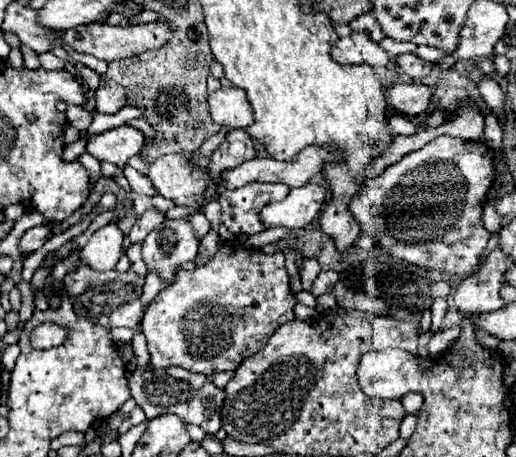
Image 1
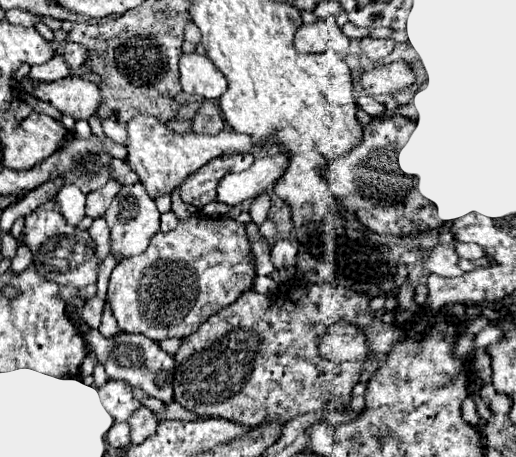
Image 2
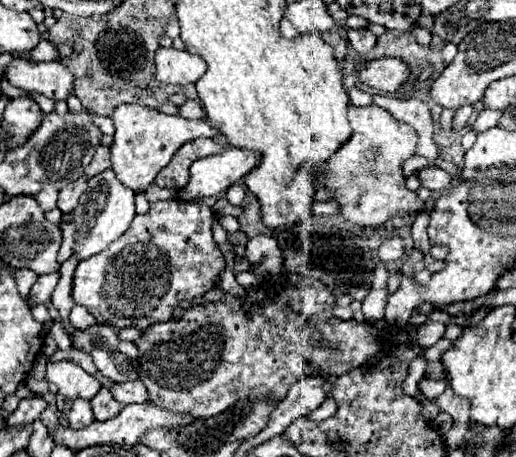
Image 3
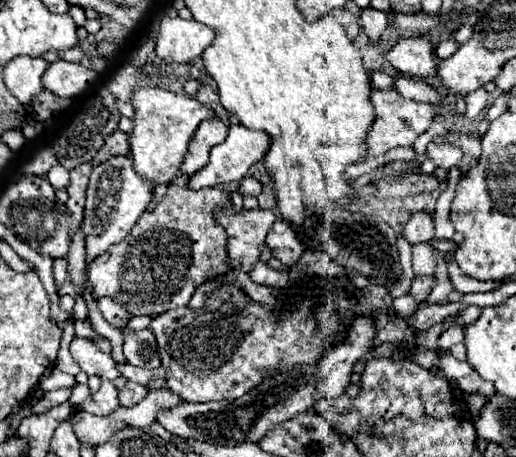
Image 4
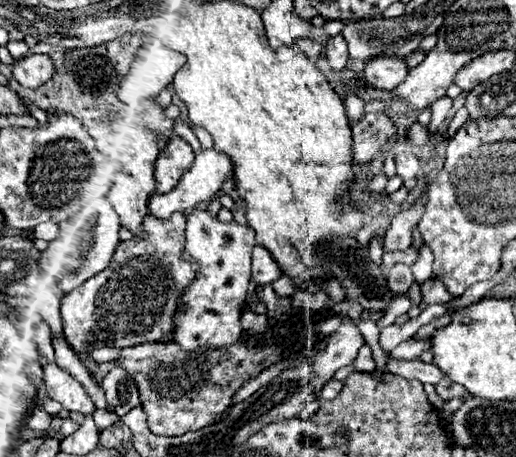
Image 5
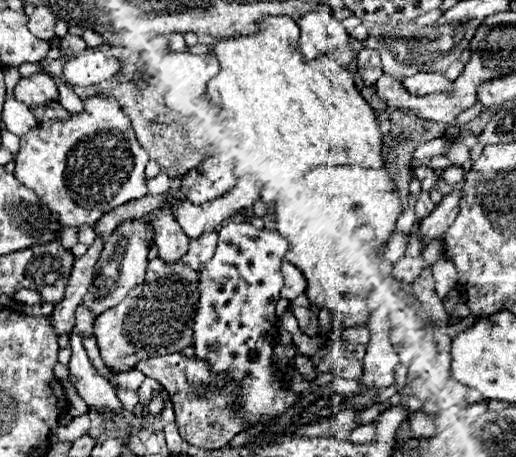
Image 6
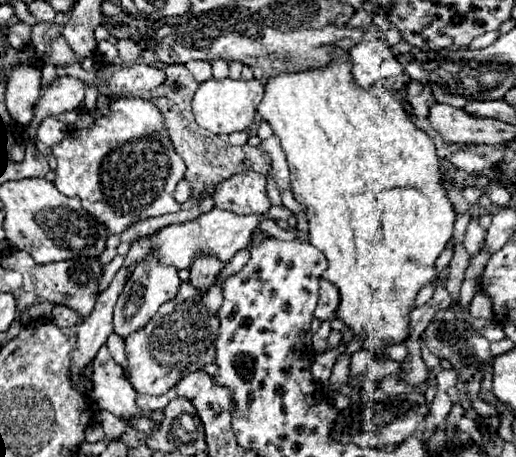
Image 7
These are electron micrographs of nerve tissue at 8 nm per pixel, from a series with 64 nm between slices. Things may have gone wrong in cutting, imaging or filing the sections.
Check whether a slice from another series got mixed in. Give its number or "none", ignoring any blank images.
none

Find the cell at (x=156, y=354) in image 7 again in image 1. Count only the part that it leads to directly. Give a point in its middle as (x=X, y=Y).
(x=182, y=328)

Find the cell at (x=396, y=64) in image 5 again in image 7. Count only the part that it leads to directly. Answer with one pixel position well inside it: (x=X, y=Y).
(x=500, y=110)

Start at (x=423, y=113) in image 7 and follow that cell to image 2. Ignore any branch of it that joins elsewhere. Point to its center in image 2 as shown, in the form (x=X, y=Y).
(x=379, y=50)

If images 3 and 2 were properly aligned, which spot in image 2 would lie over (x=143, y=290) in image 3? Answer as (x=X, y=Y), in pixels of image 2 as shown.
(x=173, y=300)

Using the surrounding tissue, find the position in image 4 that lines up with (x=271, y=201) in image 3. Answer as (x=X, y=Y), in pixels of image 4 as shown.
(x=292, y=182)

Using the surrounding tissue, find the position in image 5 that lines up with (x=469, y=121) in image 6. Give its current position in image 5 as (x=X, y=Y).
(x=439, y=107)

